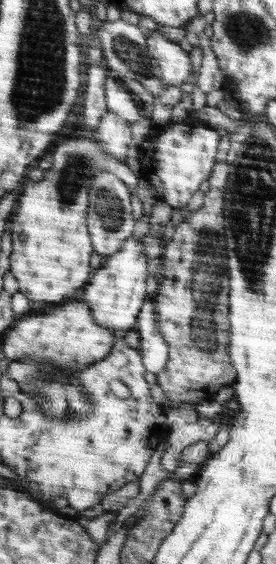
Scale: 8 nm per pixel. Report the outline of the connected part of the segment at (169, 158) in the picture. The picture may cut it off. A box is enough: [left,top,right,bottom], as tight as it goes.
[138,114,220,209]

